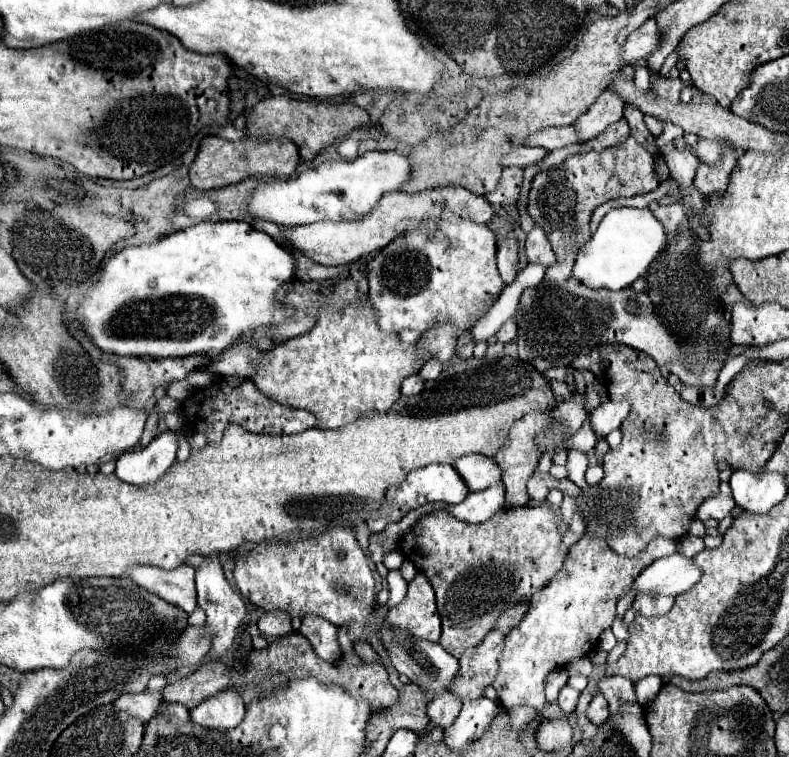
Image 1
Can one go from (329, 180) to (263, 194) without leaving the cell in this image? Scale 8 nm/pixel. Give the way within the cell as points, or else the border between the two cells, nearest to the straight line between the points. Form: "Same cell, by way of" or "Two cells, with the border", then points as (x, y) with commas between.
Same cell, by way of (296, 188)

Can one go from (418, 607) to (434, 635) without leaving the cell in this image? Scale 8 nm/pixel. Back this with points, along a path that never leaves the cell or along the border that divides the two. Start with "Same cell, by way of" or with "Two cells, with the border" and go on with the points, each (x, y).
Same cell, by way of (436, 631)

